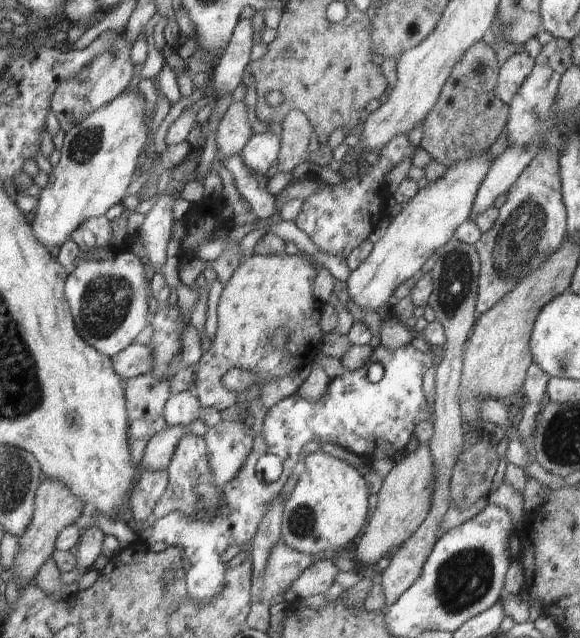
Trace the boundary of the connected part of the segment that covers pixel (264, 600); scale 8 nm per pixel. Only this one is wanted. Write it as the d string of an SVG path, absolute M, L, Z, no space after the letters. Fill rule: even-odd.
M283 542L277 543L271 549L267 561L263 589L251 603L259 603L270 608L279 601L286 602L285 591L312 563L313 557L310 555L295 551Z

